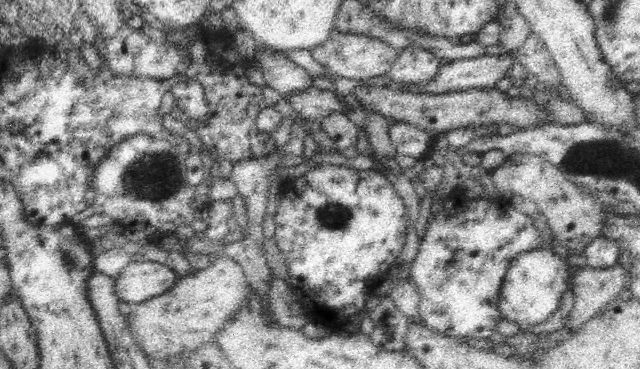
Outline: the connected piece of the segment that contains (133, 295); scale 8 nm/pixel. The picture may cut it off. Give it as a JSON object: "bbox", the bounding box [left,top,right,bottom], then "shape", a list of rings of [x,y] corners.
{"bbox":[115,261,181,304],"shape":[[[131,261],[116,277],[115,294],[124,303],[138,304],[174,287],[181,265]]]}

